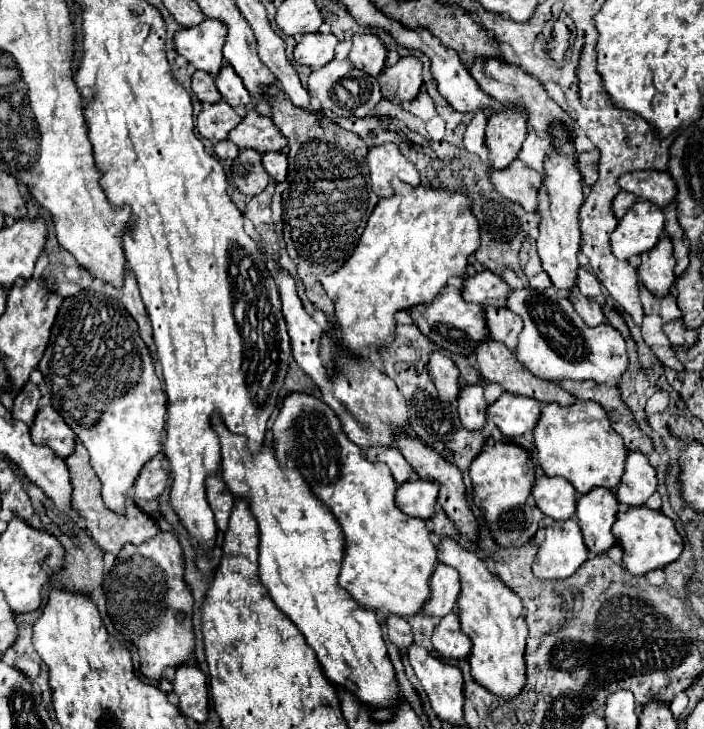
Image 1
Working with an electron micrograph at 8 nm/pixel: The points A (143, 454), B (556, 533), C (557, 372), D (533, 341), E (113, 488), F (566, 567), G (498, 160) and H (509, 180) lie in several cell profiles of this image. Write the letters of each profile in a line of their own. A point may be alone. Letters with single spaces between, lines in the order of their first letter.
A E
B F
C D
G
H

